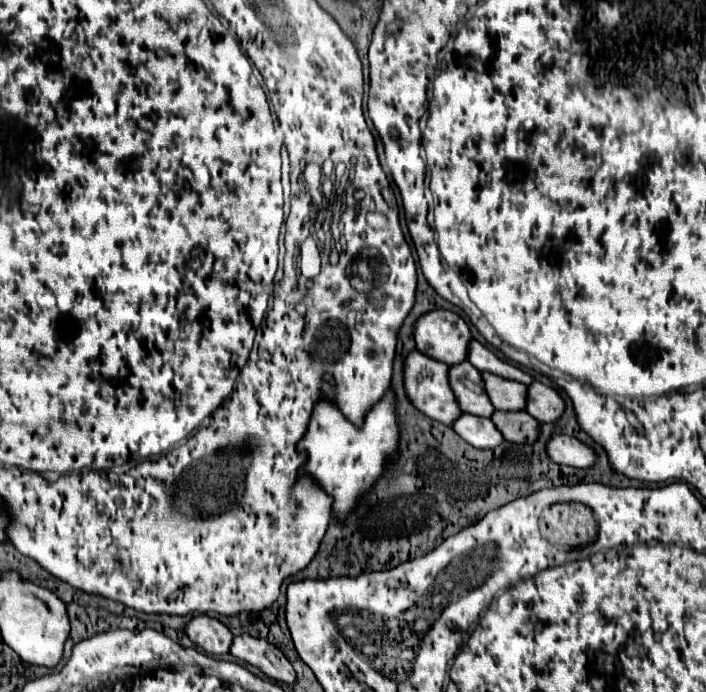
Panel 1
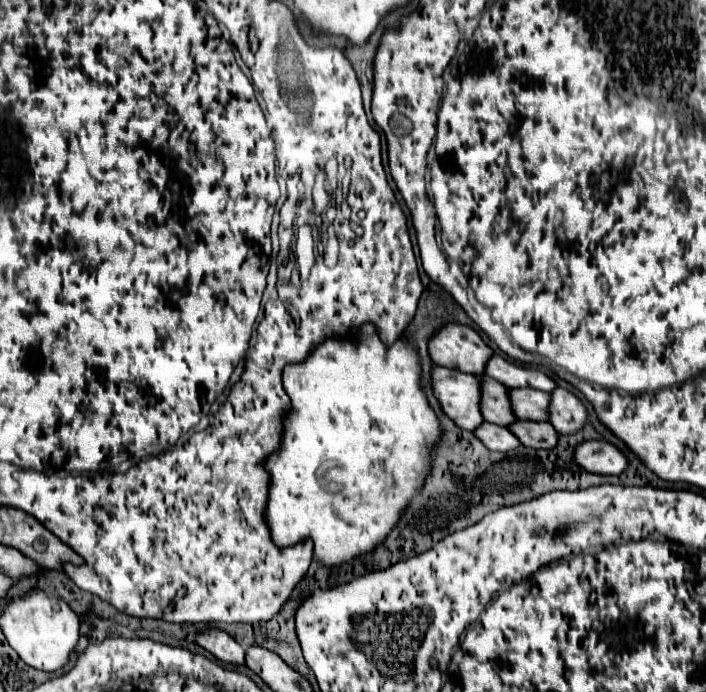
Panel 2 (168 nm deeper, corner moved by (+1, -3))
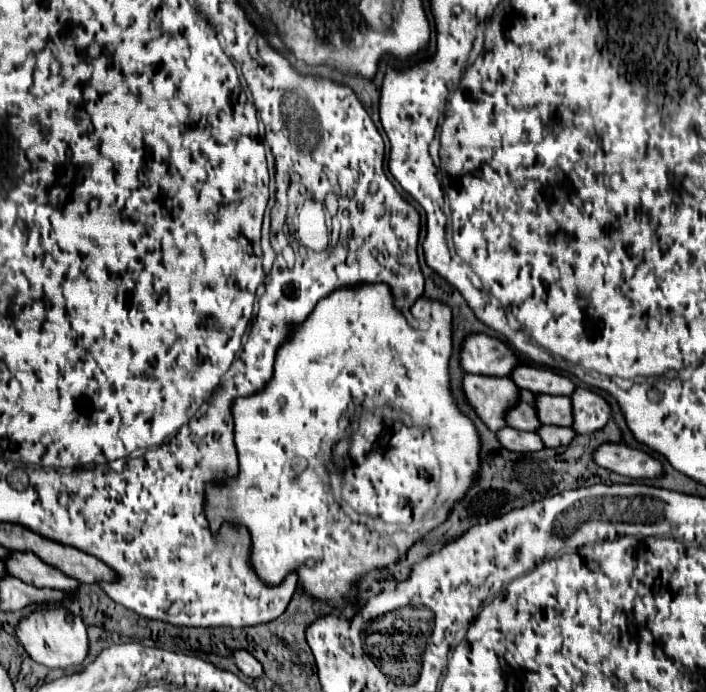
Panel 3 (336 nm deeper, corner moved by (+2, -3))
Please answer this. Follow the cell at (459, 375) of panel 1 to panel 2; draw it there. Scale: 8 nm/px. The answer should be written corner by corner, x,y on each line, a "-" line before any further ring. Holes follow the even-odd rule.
479,375
481,377
481,415
485,421
495,423
495,425
511,425
515,421
515,415
511,411
511,403
507,397
507,387
501,385
499,381

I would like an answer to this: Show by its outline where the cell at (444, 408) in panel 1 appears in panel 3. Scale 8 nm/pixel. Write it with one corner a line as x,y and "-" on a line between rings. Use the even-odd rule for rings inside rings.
466,375
464,393
468,397
468,403
476,409
478,417
488,425
488,429
500,431
508,425
504,421
504,413
508,413
508,409
516,405
520,389
510,377

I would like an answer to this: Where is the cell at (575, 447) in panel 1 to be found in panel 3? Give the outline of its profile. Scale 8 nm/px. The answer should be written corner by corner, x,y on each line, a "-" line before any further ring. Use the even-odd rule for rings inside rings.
620,443
600,445
594,453
594,461
604,469
632,479
658,479
664,475
664,467
656,457

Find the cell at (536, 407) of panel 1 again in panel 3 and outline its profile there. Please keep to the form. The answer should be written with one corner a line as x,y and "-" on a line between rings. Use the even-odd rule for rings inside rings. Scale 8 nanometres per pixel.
578,387
572,395
574,405
574,431
576,433
594,433
602,429
612,413
612,407
608,401
598,395
596,391
590,391
586,387

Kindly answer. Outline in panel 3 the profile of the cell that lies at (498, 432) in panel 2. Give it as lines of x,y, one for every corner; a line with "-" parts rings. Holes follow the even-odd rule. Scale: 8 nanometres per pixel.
504,427
502,431
498,431
498,439
500,439
500,443
508,451
528,453
528,451
540,451
540,449
544,449
544,443
542,443
542,439
536,433
518,431
518,429
512,429
512,427

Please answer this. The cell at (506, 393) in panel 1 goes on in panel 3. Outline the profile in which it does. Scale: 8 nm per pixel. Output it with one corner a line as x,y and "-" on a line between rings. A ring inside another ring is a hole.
540,395
536,399
538,399
538,403
536,403
538,419
544,425
570,427
574,423
570,397
564,397
564,395

